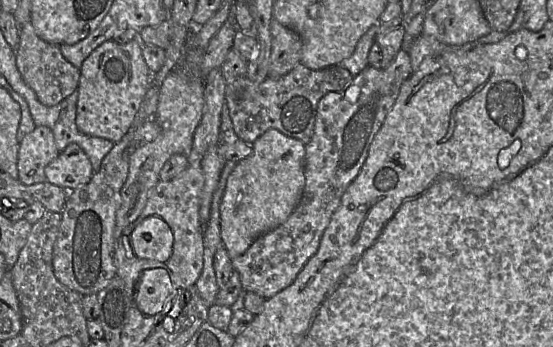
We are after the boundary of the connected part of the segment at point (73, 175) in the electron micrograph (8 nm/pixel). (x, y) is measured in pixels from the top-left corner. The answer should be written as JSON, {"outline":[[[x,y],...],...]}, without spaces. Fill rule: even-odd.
{"outline":[[[71,143],[45,167],[44,173],[47,182],[69,192],[89,183],[94,171],[83,149]]]}

